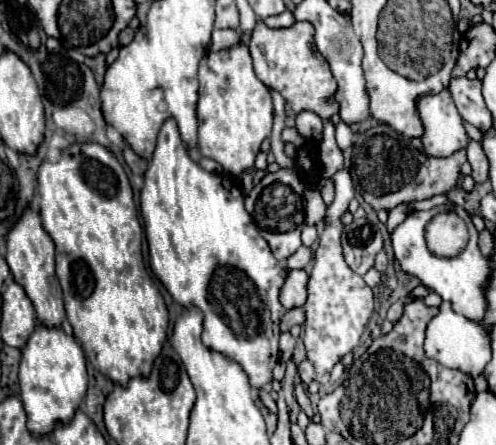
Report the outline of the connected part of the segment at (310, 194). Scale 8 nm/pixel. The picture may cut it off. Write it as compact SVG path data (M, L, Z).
M307 188L305 190L305 200L307 200L307 206L305 206L305 220L307 220L307 224L321 222L325 218L327 206L325 206L319 190L317 188Z

